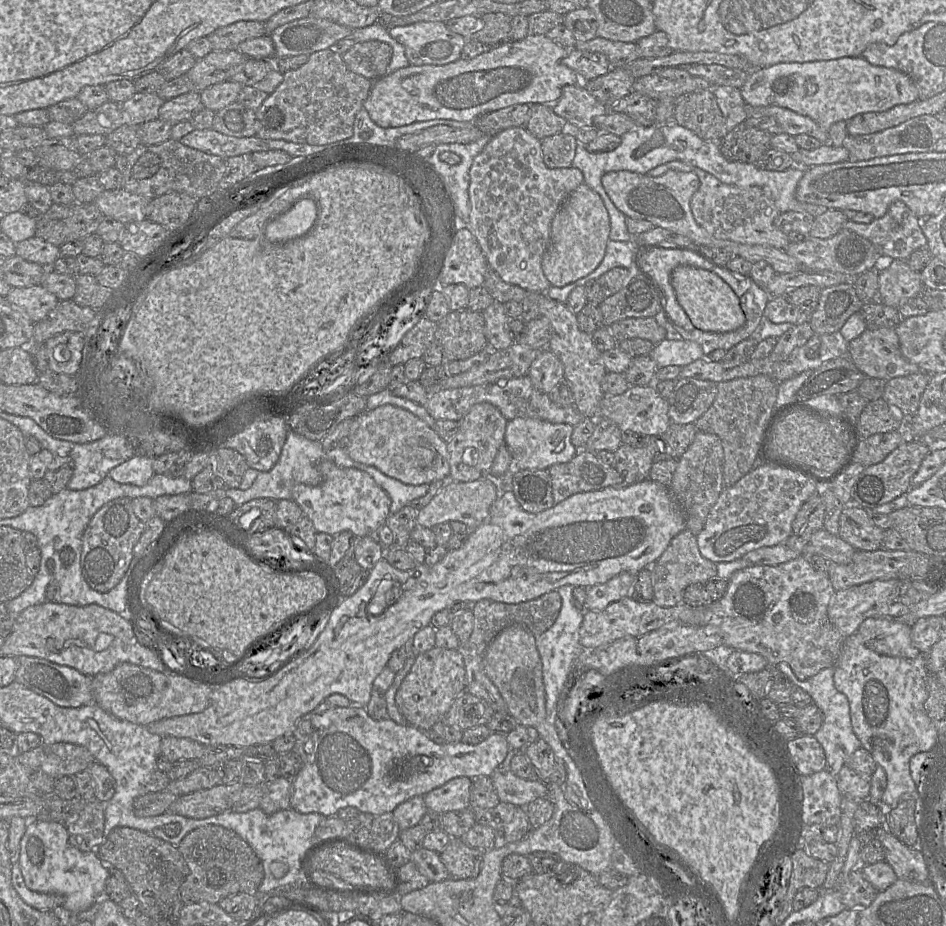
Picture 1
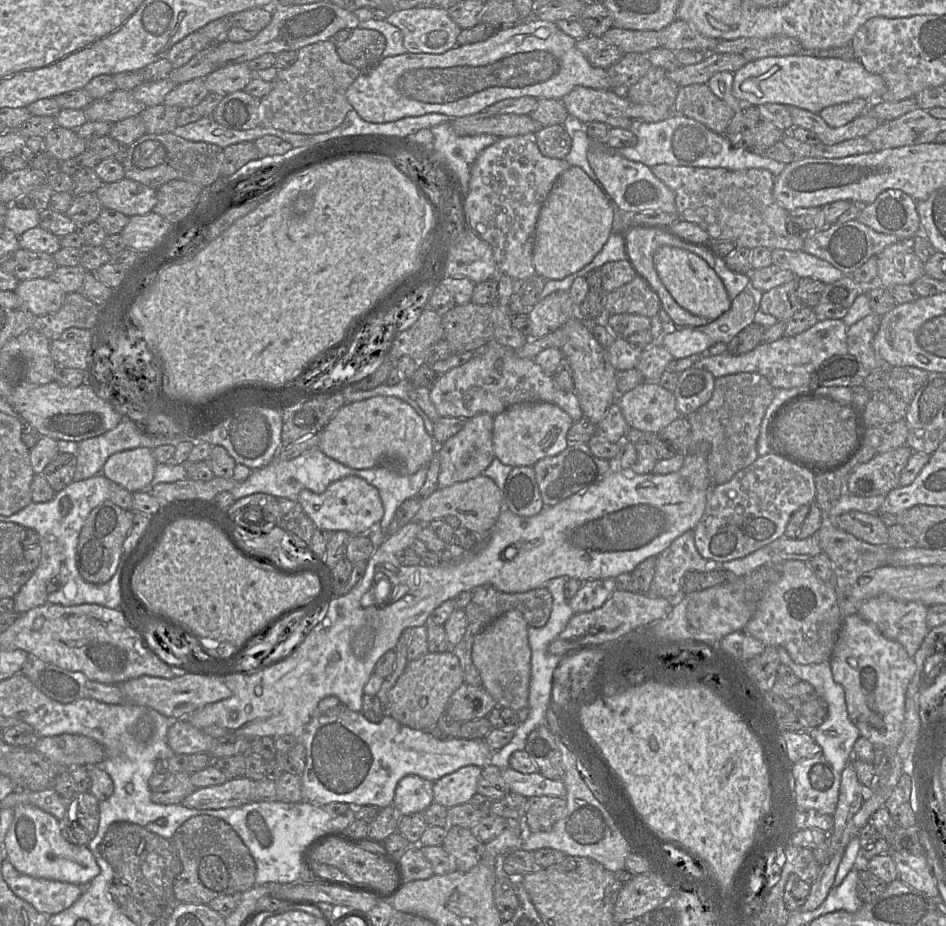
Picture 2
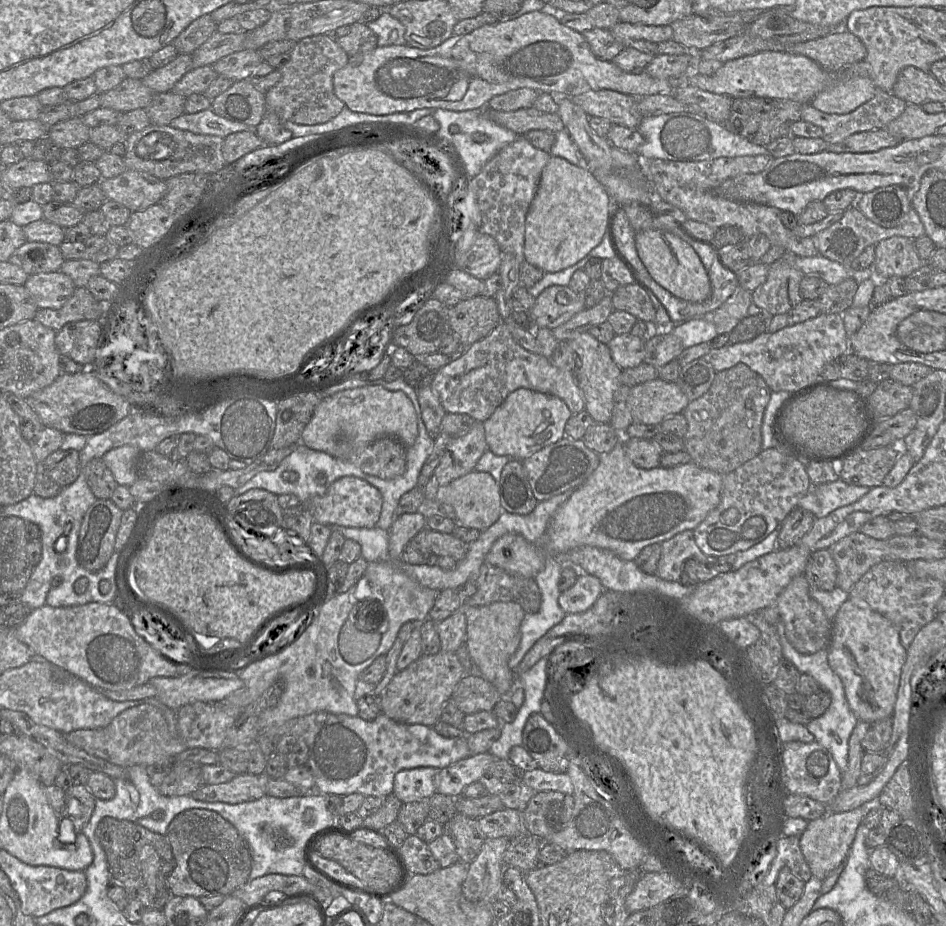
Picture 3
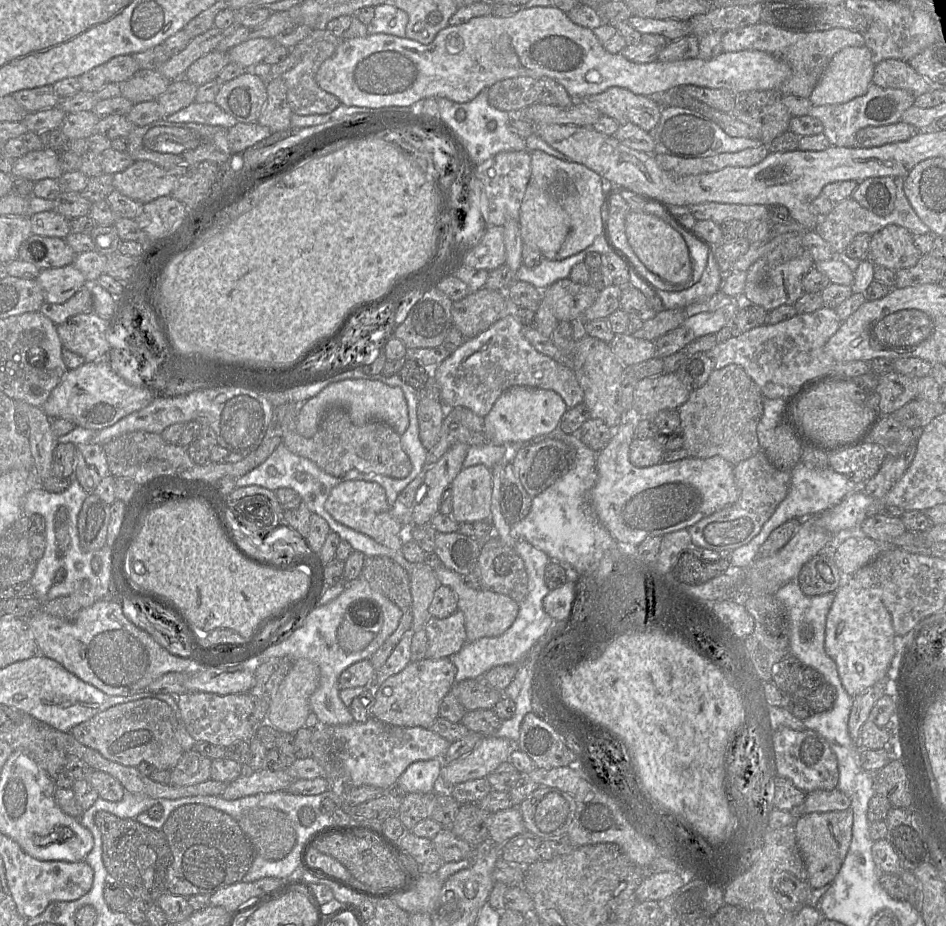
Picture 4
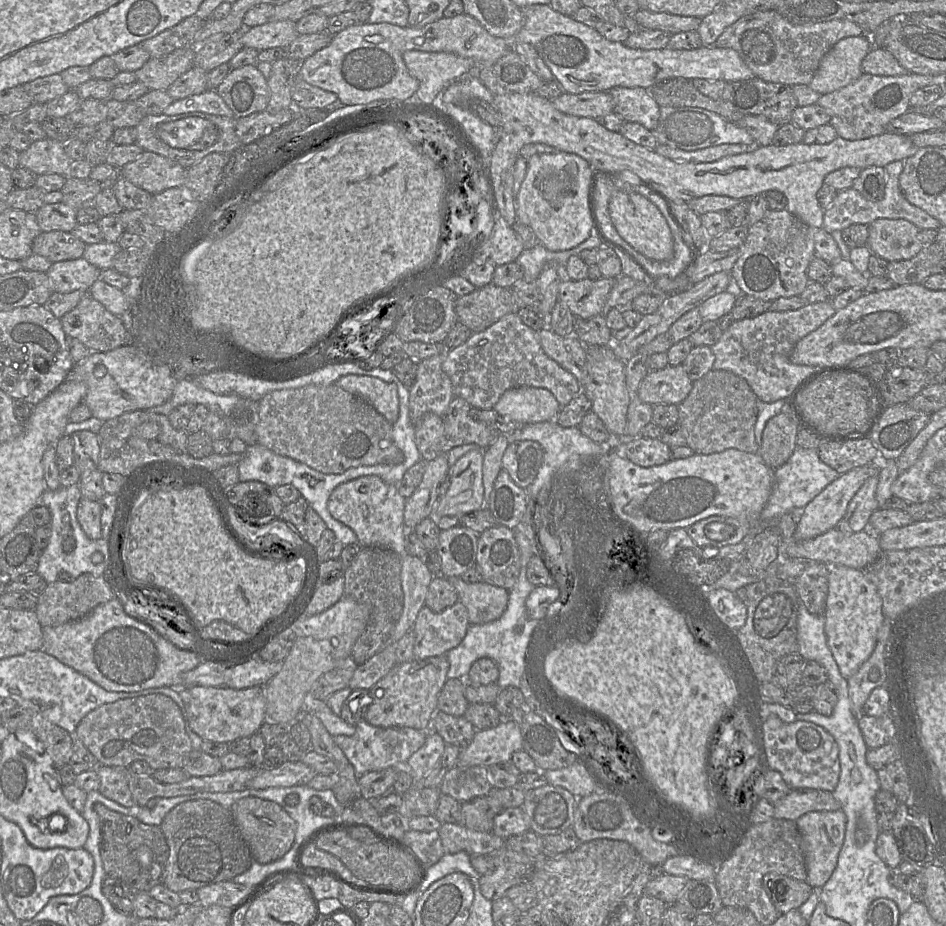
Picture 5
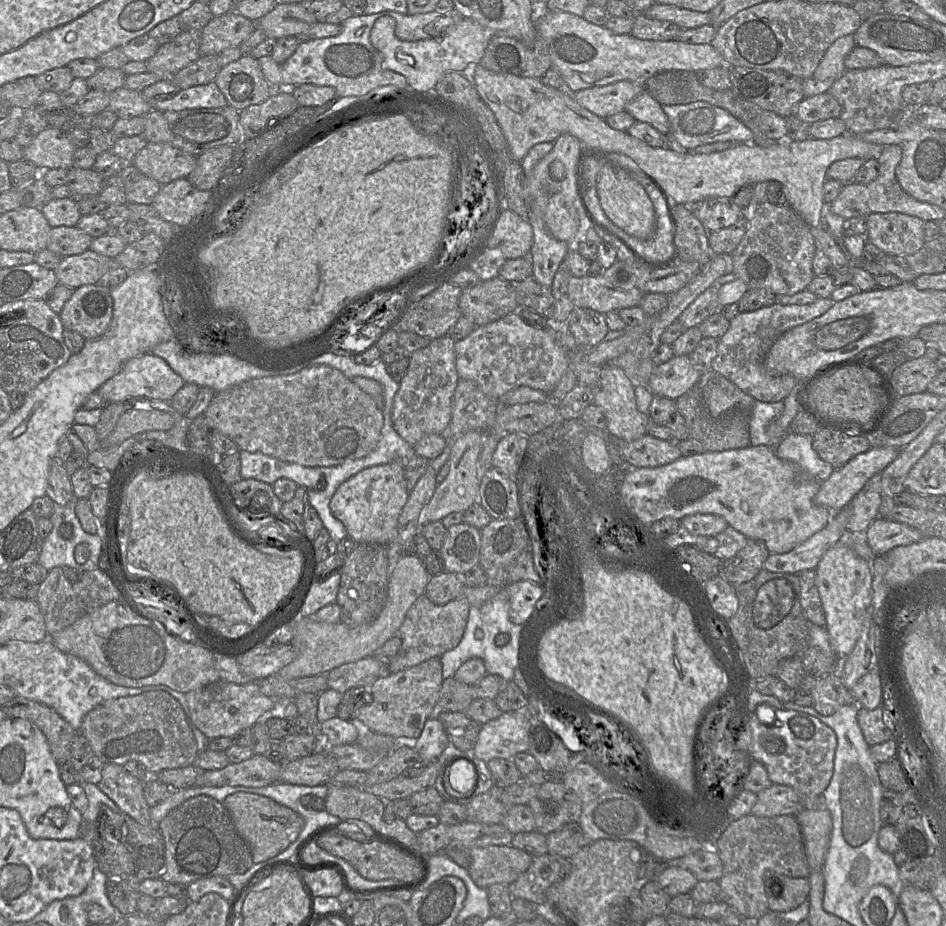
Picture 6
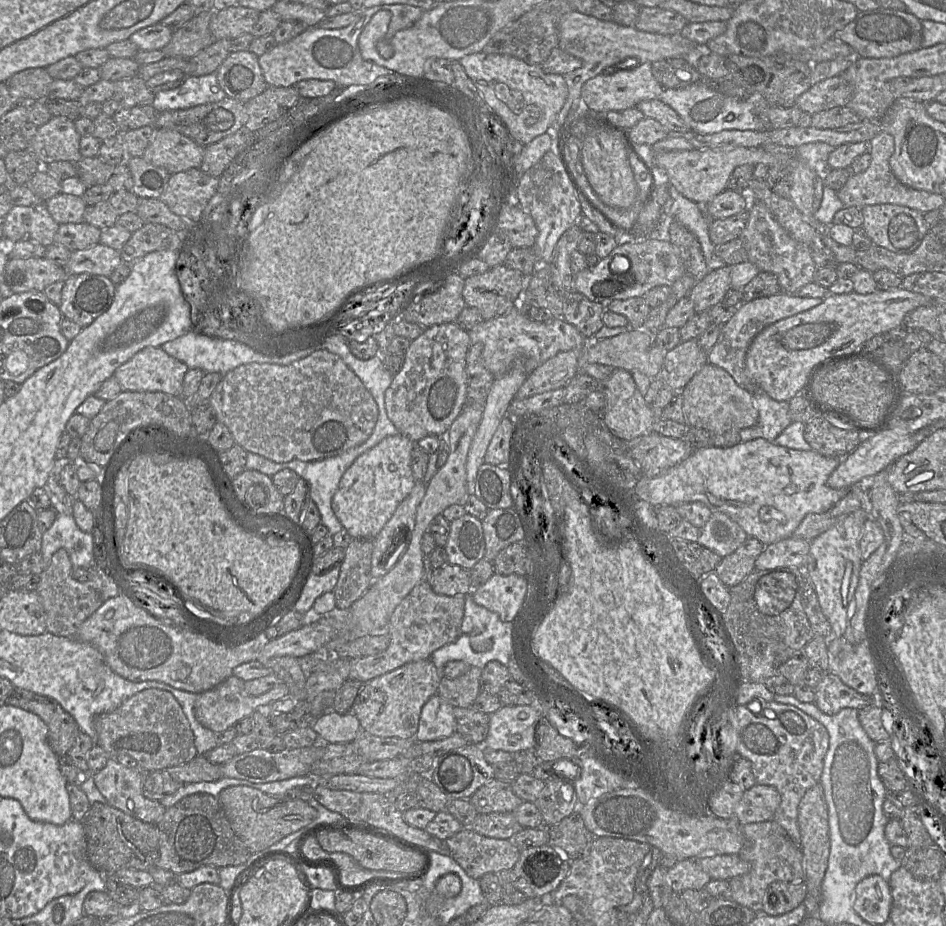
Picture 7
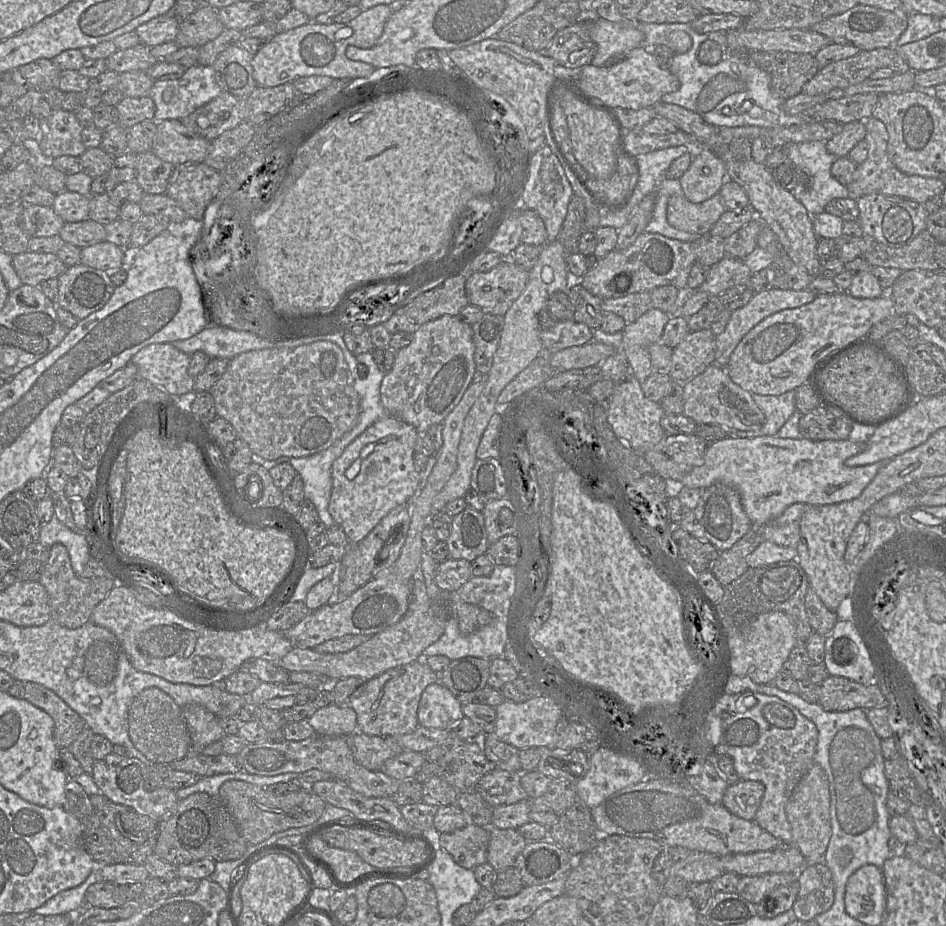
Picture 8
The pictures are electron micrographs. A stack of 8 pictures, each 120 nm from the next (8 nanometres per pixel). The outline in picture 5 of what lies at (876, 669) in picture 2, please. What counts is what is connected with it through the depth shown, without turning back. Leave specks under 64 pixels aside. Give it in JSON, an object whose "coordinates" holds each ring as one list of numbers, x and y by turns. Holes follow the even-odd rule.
{"coordinates":[[831,566,824,616,828,647,842,676,848,679,872,654,885,619,881,597,864,570],[843,810,812,811,796,820,800,833,800,845,805,859,806,882,814,889,821,889,834,872,839,852,844,842,846,815]]}

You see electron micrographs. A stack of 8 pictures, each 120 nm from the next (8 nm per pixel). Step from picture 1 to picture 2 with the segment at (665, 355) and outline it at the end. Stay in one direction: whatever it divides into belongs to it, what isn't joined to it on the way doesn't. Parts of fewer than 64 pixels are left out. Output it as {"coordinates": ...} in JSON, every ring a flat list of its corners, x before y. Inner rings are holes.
{"coordinates":[[680,328,675,332,663,335,660,343,675,359,686,358,694,354,709,355,707,352,711,341,709,337,694,328]]}

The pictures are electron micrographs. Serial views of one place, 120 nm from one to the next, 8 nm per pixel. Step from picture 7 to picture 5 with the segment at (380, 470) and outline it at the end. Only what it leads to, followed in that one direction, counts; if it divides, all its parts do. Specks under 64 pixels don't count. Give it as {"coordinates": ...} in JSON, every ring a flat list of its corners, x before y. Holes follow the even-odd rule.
{"coordinates":[[369,475,338,485,328,499,328,511,334,519,353,530,362,547,382,547,405,556,405,502,406,499,398,493,396,485]]}

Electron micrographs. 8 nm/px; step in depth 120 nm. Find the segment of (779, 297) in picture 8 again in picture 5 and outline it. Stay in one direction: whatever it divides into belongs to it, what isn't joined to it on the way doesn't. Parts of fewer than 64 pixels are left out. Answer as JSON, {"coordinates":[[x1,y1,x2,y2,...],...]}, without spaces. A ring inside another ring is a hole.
{"coordinates":[[828,300,807,304,797,310,778,312,770,309,754,318,734,320,723,332,718,342,711,346,715,355,713,369,726,370,742,377,747,381,757,398,763,402,772,403,780,399,785,400,802,379,822,368,792,363,789,357,795,345,803,337,819,328,835,312,836,309,831,300]]}

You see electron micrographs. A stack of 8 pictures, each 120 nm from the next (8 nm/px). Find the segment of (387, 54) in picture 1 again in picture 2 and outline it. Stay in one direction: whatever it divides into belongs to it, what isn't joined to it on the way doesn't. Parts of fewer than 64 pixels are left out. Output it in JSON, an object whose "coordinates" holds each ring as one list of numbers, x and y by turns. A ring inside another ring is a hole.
{"coordinates":[[356,27,350,37,337,49,341,60,367,72,376,67,383,59,386,39,376,30]]}

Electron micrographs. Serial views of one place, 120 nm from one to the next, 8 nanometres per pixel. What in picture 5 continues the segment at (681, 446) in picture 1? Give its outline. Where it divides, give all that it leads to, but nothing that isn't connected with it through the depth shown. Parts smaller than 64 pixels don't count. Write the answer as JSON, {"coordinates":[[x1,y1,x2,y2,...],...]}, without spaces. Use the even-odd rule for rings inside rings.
{"coordinates":[[711,369,703,377,701,377,700,379,693,382,693,387,692,387,691,391,689,392,688,396,679,405,674,405,674,404,654,405,653,411,652,411,652,422,655,423,656,425,660,426,663,429,671,427,678,422,682,428,682,431,683,431,686,439,687,439,687,446,692,448,696,454,709,455,709,454,713,454,713,453,720,453,720,452,723,452,730,448,738,449,740,451,748,452,748,453,759,453,759,446,758,446,758,444,756,442,756,438,755,438,755,424,756,424,757,416,758,416,757,401,758,401,757,396,755,395,755,393,753,392,753,390,751,389,751,387,749,386,749,384,747,383,747,381,745,379,735,375,732,372,726,371,726,370]]}

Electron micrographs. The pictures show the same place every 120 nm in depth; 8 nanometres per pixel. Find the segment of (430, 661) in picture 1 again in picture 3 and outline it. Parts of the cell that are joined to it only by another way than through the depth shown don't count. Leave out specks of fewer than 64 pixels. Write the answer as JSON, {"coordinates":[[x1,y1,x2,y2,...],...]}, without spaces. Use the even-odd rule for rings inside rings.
{"coordinates":[[454,652,421,655,404,670,398,671,381,692,381,713,399,723,433,727,440,720,443,706,464,675,465,668]]}

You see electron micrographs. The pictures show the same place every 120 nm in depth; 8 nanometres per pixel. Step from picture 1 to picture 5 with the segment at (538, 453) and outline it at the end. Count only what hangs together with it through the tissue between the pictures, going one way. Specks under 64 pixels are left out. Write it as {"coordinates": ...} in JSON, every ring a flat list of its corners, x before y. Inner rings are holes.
{"coordinates":[[521,386,505,391,493,409,504,417,527,425,555,419,561,406,547,389]]}

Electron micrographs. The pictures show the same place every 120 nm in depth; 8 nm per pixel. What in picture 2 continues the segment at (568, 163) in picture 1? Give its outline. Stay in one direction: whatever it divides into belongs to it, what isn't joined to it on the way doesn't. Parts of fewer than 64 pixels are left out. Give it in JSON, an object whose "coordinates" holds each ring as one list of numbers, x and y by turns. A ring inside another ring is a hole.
{"coordinates":[[571,119,568,125,542,126,537,130,535,136,542,155,550,158,565,159,572,145]]}

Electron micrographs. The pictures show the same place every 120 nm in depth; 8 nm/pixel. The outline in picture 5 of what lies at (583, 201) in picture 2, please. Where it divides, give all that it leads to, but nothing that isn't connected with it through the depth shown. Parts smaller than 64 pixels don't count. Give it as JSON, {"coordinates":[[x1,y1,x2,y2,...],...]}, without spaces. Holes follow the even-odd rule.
{"coordinates":[[563,151,534,154,527,161,527,172,516,195,516,221,529,226,538,242,549,251,570,250,578,246,594,229,590,202,596,178,590,164,576,154]]}

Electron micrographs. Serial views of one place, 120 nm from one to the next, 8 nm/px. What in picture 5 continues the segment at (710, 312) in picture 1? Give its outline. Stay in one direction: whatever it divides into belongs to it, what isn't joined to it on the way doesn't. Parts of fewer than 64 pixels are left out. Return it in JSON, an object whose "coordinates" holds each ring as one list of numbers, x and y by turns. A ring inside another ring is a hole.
{"coordinates":[[615,190,610,197,608,211,617,233,634,250,657,262,673,257,671,230,659,209,647,197,636,192]]}

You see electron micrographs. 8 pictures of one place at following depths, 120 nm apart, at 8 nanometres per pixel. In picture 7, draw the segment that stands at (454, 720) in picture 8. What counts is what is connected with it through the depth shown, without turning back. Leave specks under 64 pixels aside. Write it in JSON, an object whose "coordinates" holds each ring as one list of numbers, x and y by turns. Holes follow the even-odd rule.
{"coordinates":[[437,694,423,706,414,740,434,741,450,737,456,732,454,707]]}

